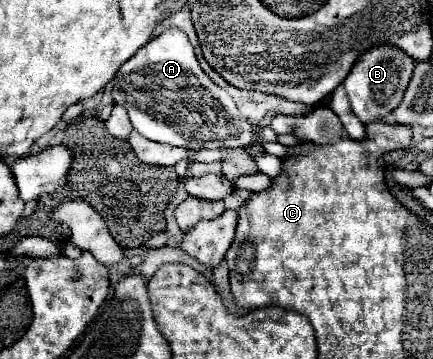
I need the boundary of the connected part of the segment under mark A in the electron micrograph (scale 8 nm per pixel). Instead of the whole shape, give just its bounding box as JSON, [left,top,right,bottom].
[112,27,252,151]

